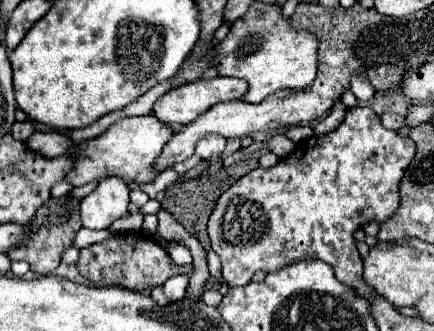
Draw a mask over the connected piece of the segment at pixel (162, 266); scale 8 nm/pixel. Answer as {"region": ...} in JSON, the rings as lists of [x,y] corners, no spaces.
{"region":[[[126,232],[126,234],[114,234],[106,238],[104,242],[92,244],[88,248],[82,248],[78,270],[90,280],[98,284],[120,284],[130,290],[142,290],[142,288],[154,288],[162,286],[168,276],[176,274],[192,274],[192,266],[176,266],[172,258],[144,232]]]}

